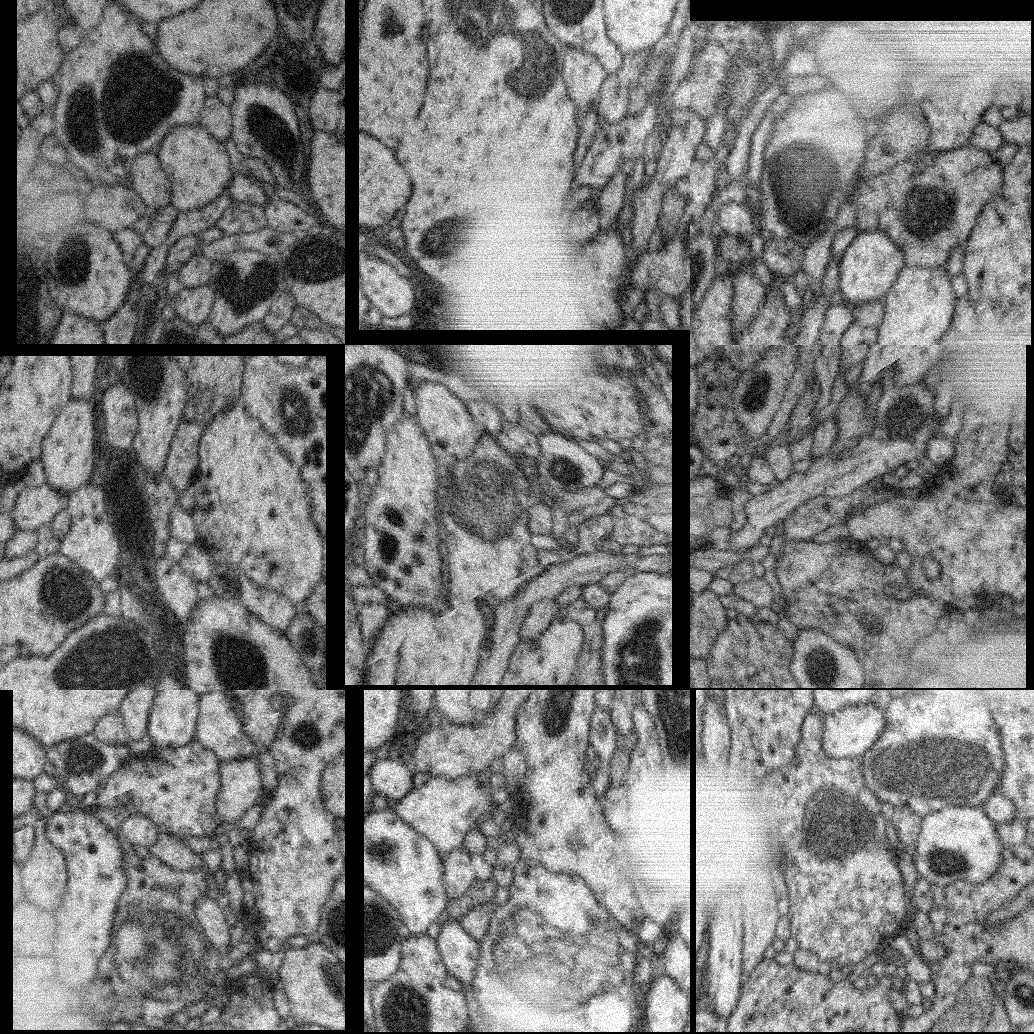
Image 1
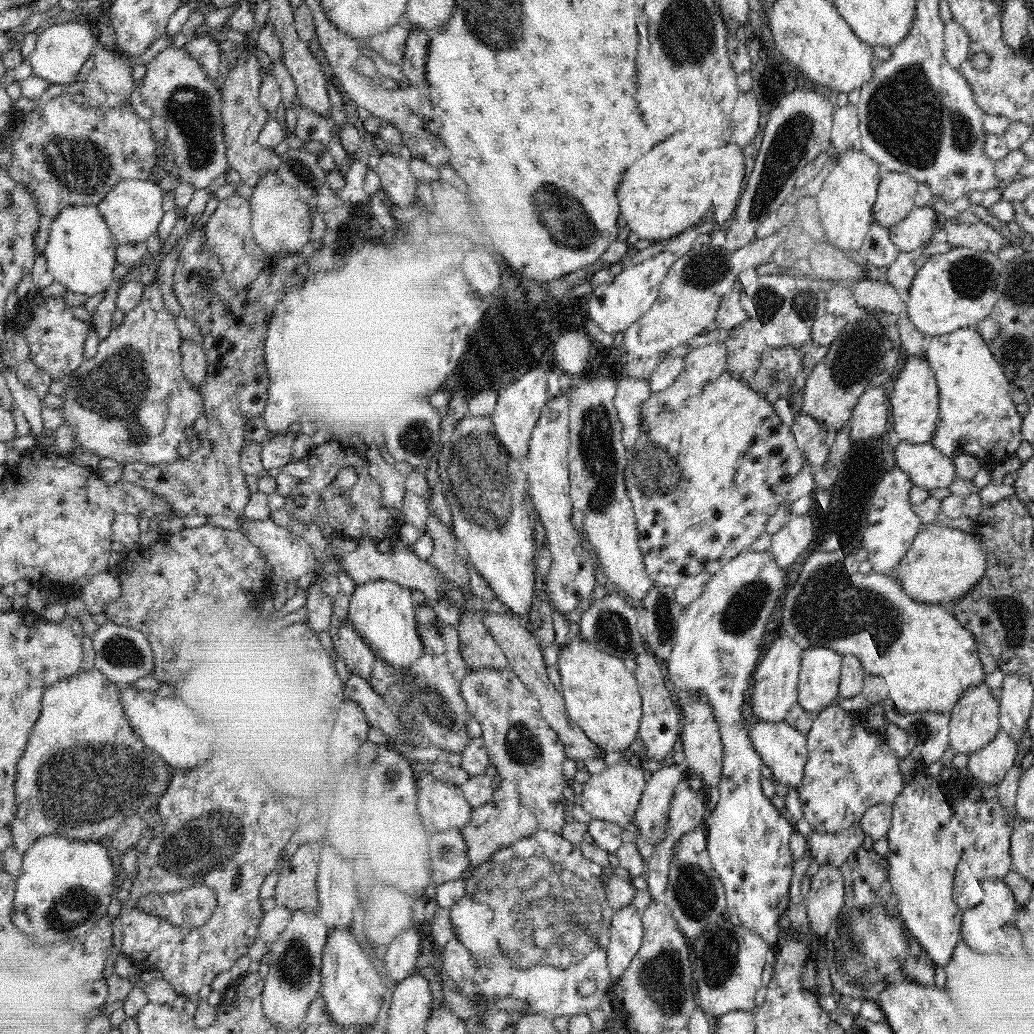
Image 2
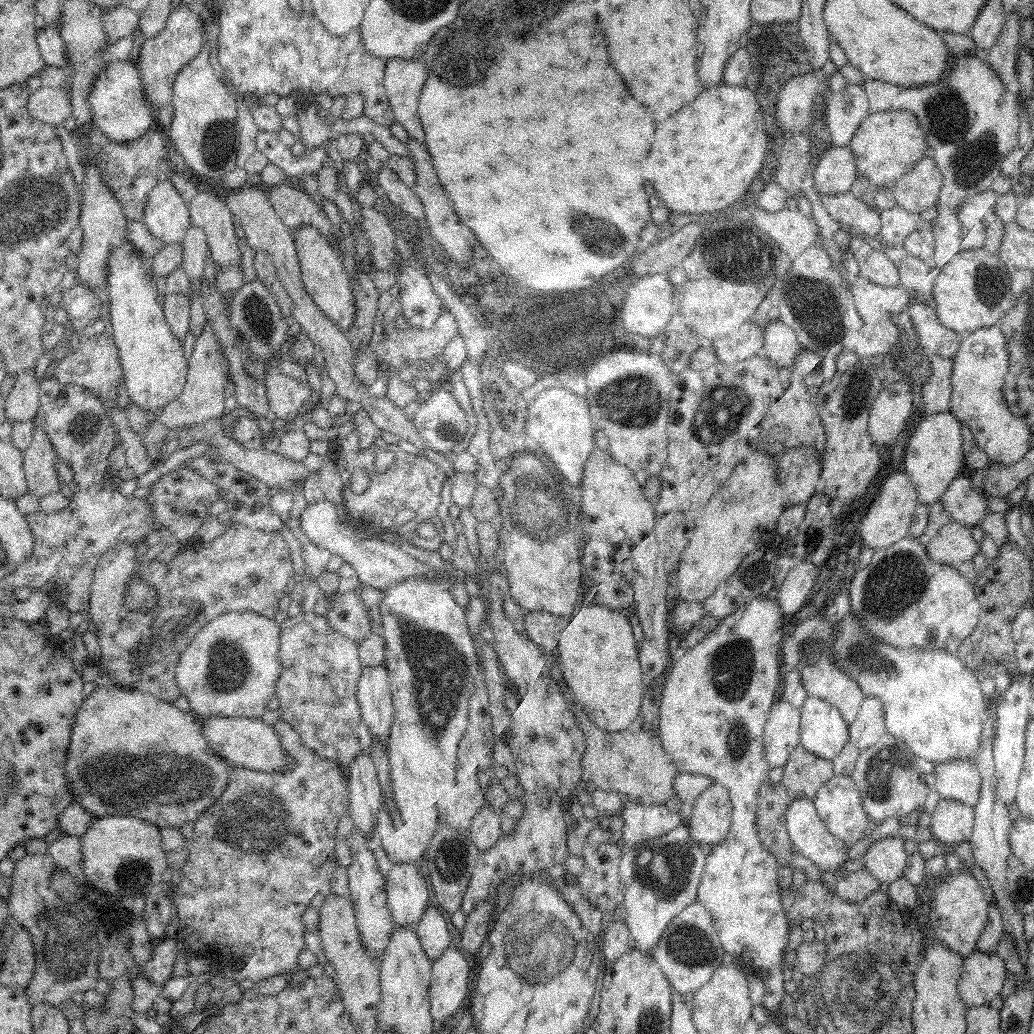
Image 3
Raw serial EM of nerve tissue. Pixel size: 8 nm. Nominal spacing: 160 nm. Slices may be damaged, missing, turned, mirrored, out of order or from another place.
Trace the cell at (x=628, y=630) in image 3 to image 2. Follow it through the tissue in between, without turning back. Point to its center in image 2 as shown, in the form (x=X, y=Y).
(x=602, y=698)

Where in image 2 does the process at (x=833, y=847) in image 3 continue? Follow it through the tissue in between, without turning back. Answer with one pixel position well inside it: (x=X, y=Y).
(x=786, y=754)

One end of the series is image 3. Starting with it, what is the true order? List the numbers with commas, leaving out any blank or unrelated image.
3, 1, 2

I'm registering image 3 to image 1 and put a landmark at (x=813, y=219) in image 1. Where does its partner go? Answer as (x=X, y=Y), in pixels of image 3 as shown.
(x=200, y=170)

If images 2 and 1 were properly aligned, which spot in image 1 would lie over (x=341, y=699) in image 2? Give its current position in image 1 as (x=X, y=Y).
(x=711, y=674)

